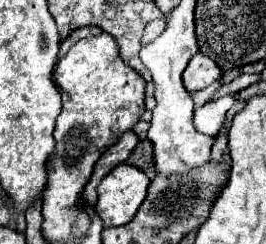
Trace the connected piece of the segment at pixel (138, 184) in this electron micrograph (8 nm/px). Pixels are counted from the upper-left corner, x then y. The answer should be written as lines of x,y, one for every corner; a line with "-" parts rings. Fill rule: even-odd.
131,164
115,166
97,188
97,214
105,228
133,220
145,200
149,178

